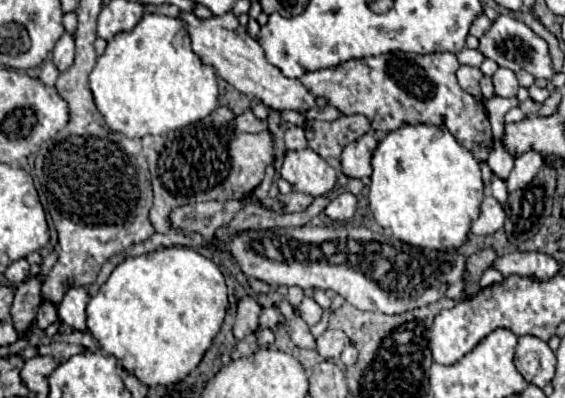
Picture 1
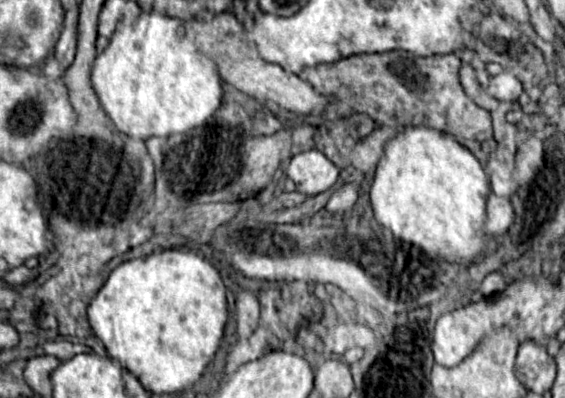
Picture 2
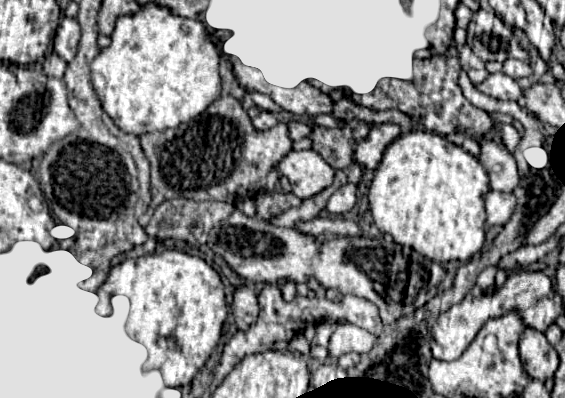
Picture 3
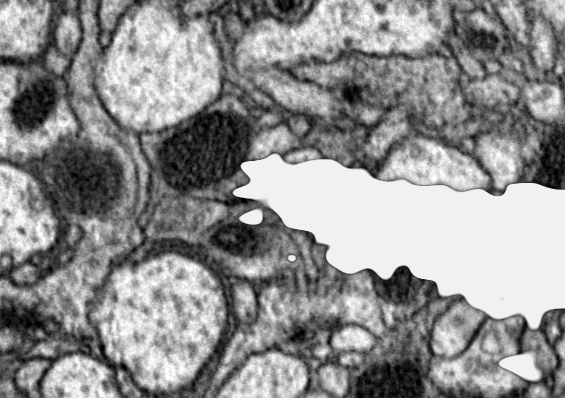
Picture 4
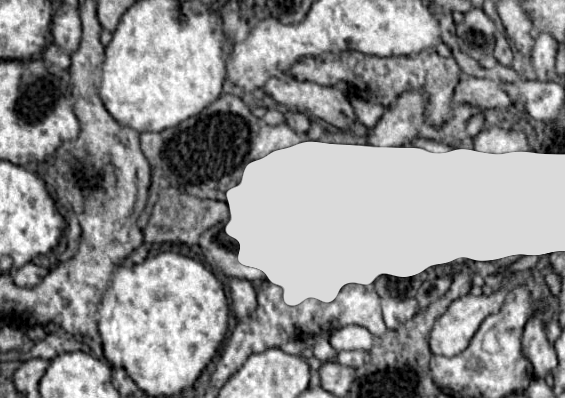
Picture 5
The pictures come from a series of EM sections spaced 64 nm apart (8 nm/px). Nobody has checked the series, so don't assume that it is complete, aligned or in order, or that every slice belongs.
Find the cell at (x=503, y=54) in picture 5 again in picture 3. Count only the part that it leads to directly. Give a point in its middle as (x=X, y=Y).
(x=516, y=69)

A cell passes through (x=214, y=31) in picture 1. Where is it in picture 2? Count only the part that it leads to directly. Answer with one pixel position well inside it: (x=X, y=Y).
(x=224, y=40)

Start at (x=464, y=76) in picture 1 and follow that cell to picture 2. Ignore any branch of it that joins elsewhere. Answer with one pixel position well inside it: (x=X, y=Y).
(x=468, y=76)

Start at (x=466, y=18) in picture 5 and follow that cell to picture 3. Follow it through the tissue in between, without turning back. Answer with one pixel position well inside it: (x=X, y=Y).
(x=490, y=39)

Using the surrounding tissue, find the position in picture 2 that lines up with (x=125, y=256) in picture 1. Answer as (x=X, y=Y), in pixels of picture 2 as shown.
(x=123, y=259)

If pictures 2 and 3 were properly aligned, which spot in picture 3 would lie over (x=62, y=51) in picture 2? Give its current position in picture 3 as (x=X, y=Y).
(x=61, y=51)

